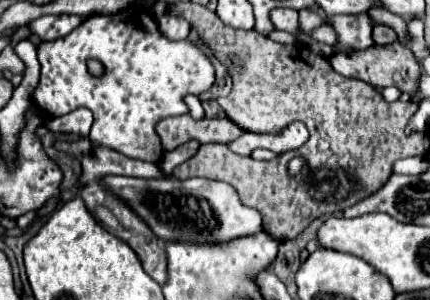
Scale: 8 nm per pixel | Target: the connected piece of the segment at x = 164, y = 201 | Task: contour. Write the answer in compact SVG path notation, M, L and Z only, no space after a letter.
M105 177L105 187L117 193L163 241L197 241L217 243L261 231L261 215L241 203L237 191L223 181L209 179L139 179L139 177Z

